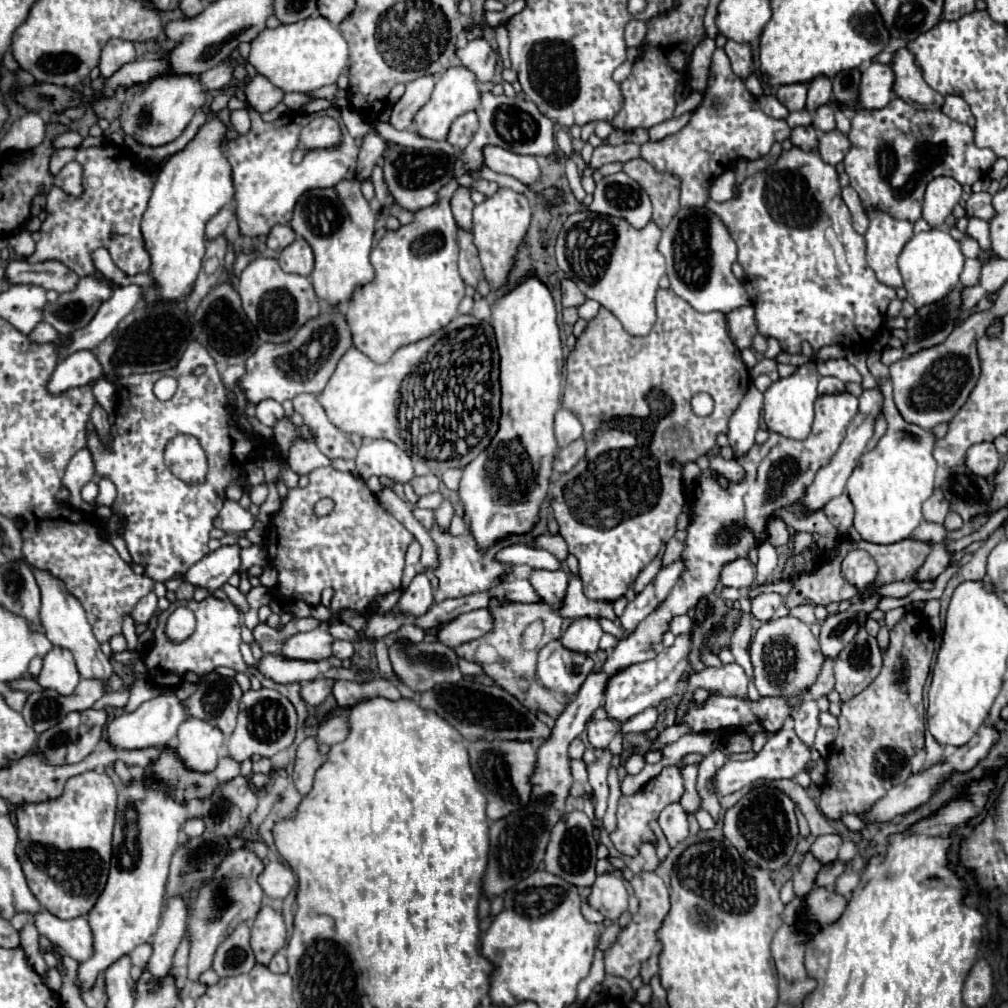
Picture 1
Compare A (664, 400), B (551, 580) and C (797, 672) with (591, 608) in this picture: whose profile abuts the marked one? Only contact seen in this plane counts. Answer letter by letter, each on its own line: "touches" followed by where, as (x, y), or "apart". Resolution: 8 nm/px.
A: touches (585, 594)
B: touches (564, 593)
C: apart

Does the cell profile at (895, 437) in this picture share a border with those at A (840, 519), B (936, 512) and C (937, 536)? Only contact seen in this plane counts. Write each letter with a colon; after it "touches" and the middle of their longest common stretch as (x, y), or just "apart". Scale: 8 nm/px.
A: touches (853, 507)
B: touches (924, 501)
C: touches (914, 529)

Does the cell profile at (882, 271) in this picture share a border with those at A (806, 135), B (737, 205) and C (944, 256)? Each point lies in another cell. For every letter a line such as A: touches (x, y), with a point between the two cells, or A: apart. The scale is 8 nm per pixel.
A: apart
B: touches (873, 269)
C: touches (897, 258)

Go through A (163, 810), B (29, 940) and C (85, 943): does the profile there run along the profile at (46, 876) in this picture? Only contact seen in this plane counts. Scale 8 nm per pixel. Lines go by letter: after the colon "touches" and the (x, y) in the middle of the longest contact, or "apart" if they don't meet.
A: touches (111, 852)
B: apart
C: touches (62, 917)

